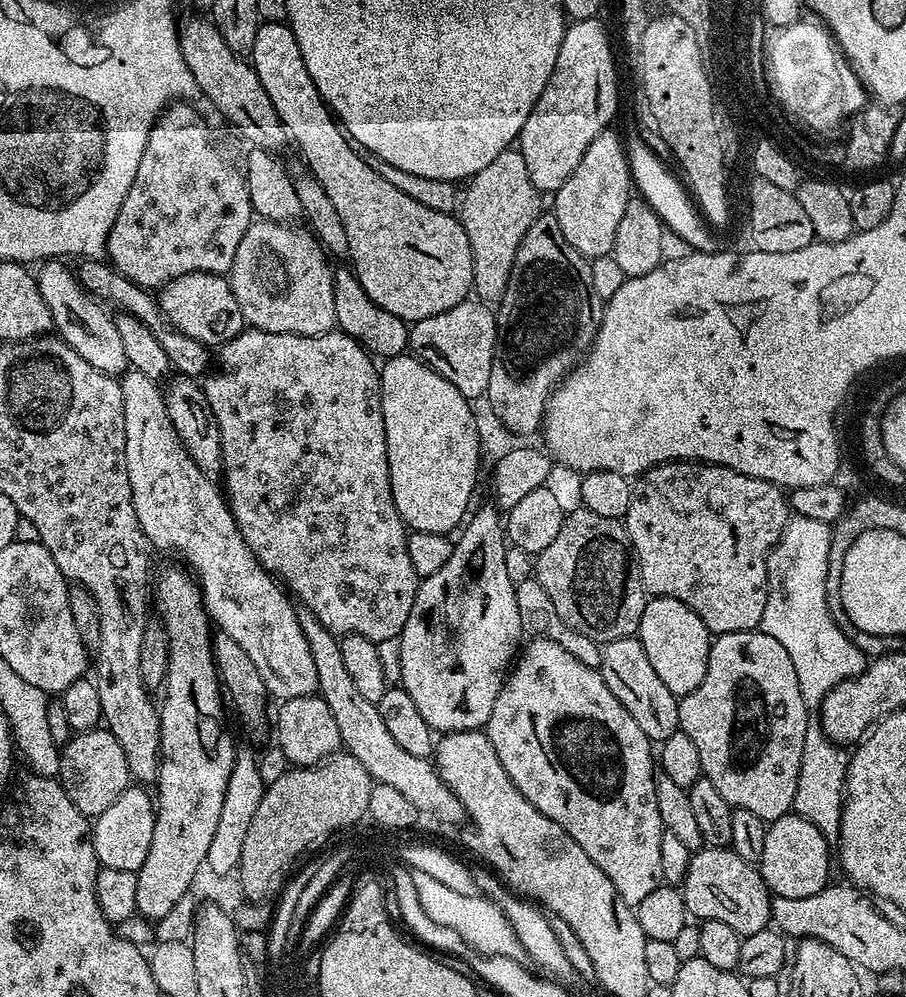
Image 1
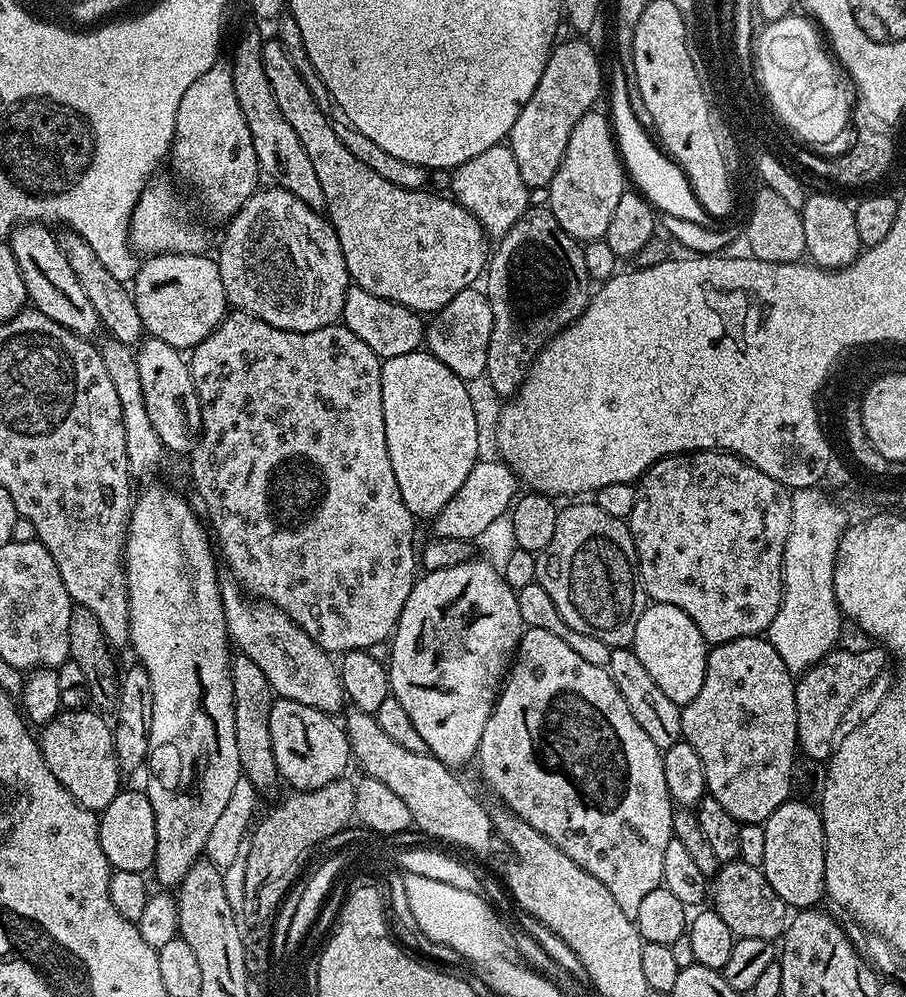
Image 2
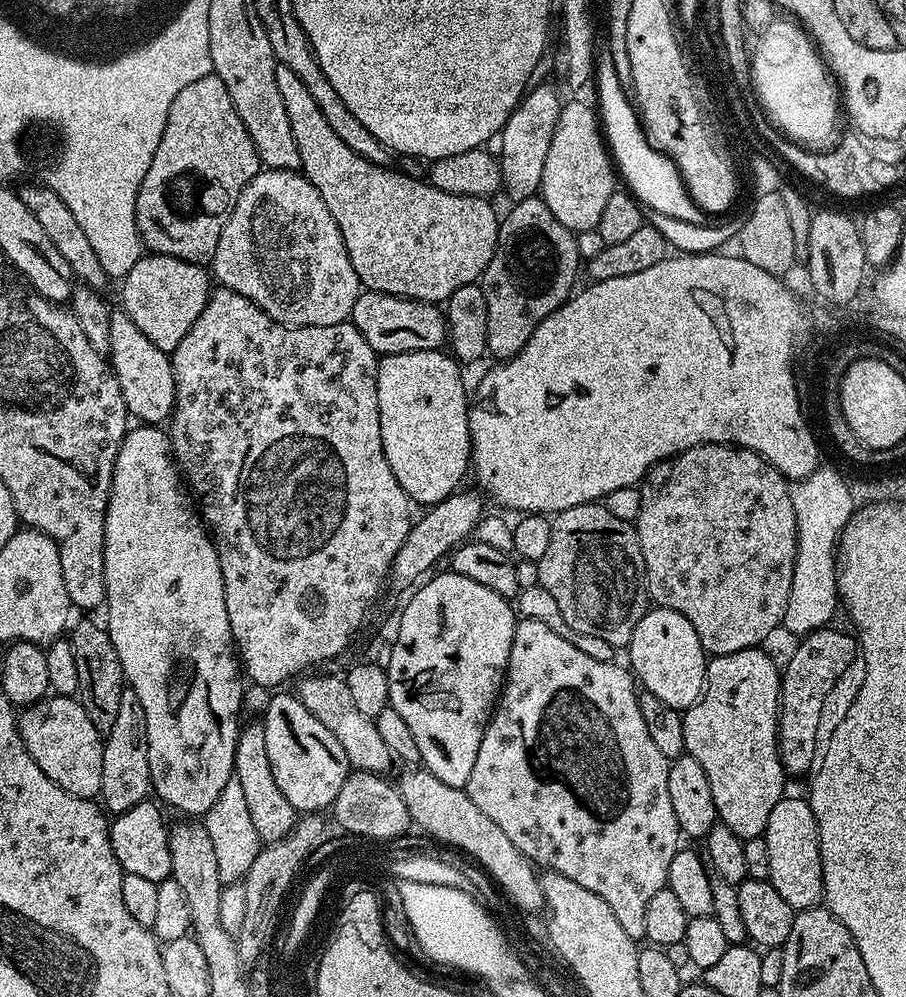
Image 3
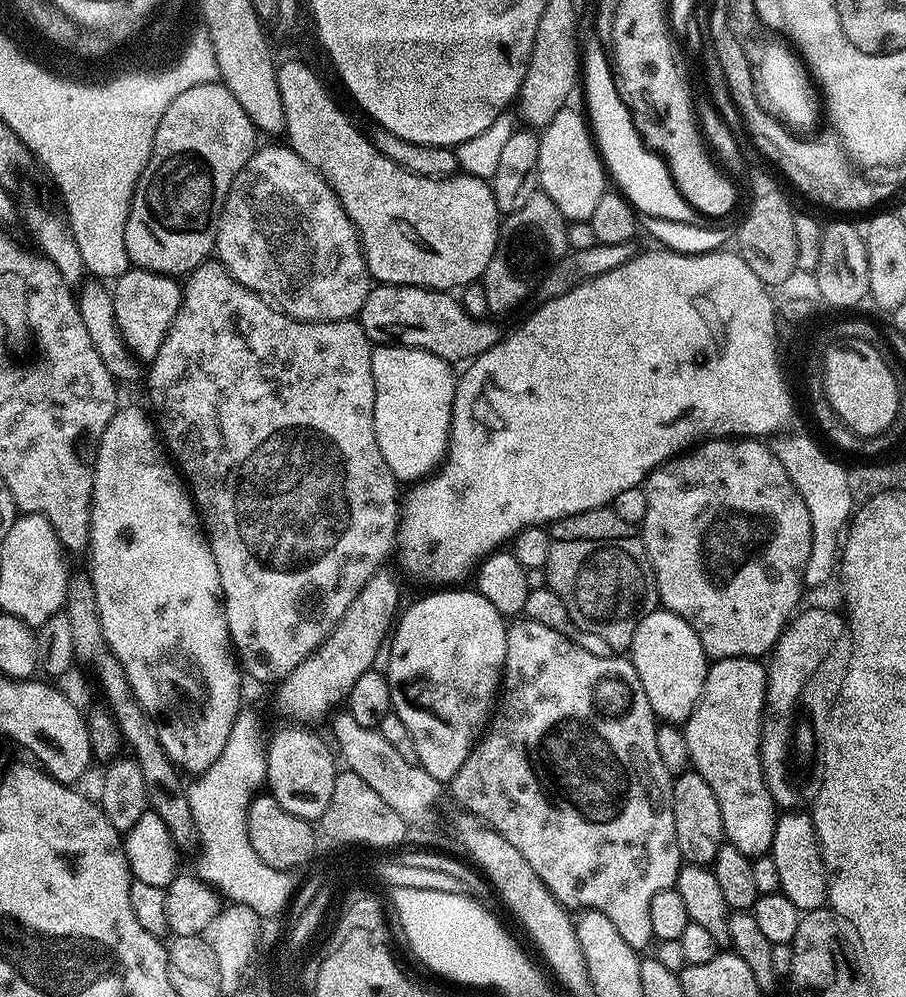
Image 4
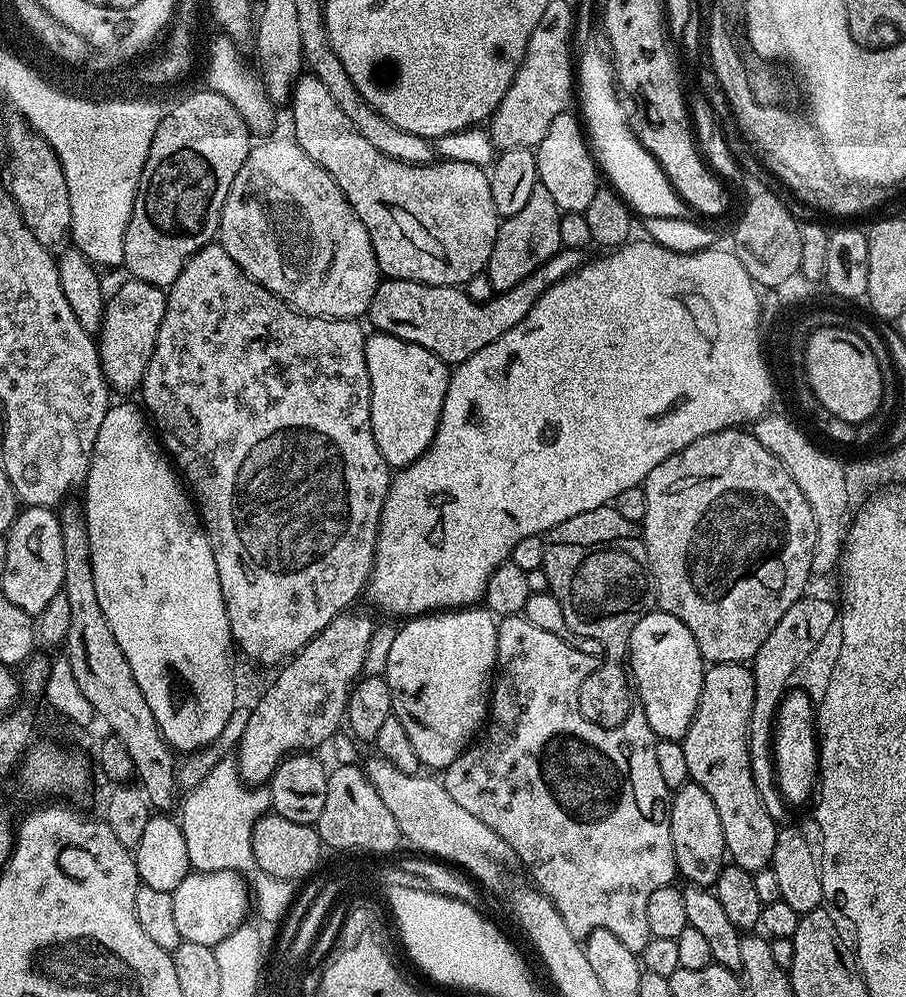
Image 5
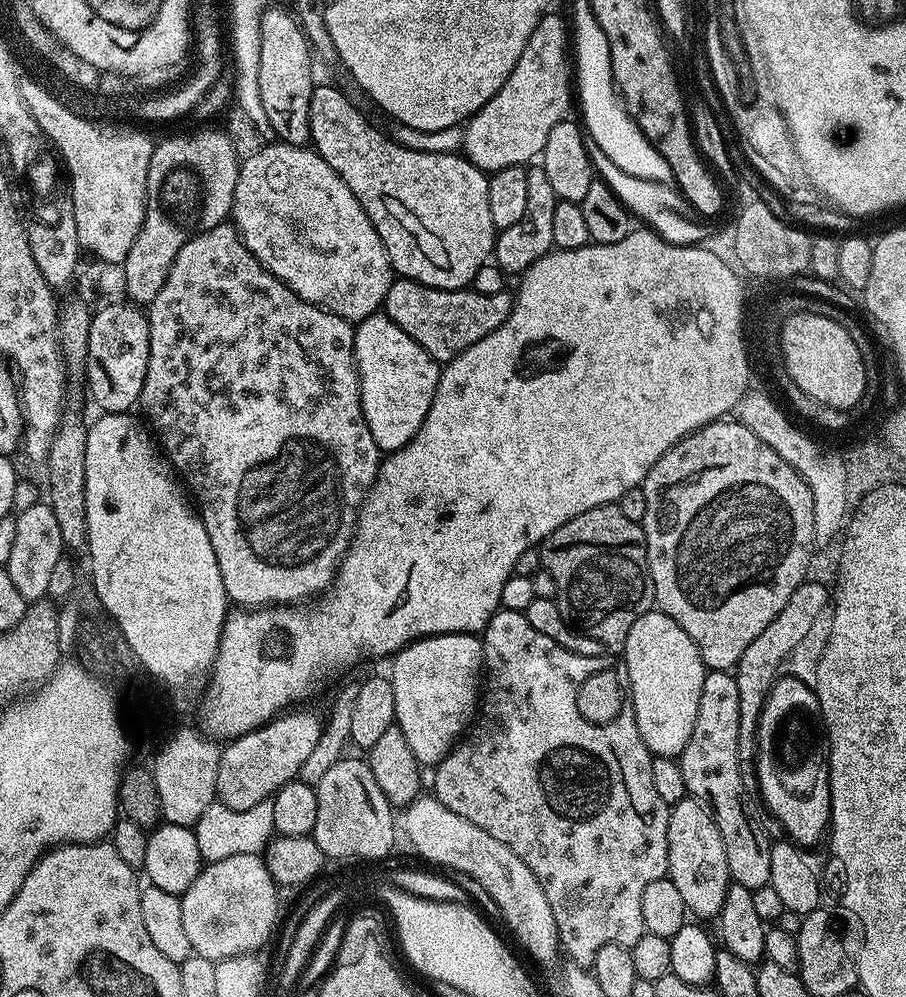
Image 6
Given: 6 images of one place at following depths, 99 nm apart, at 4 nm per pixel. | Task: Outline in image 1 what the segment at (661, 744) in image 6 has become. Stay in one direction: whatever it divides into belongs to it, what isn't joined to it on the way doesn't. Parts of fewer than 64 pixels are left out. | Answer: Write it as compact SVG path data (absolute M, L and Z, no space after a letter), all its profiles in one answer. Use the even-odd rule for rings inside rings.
M665 596L649 599L642 610L638 639L642 642L642 650L646 650L646 658L650 658L650 666L654 666L658 678L662 678L662 683L677 698L690 694L702 678L706 678L706 662L713 637L690 606Z

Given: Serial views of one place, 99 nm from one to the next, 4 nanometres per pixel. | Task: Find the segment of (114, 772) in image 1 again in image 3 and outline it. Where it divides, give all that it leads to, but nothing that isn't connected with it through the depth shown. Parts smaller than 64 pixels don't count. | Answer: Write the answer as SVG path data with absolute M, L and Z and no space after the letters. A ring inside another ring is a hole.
M48 694L35 704L29 704L19 713L20 737L30 750L30 758L62 790L78 798L96 800L102 786L102 754L104 736L90 722L79 699Z

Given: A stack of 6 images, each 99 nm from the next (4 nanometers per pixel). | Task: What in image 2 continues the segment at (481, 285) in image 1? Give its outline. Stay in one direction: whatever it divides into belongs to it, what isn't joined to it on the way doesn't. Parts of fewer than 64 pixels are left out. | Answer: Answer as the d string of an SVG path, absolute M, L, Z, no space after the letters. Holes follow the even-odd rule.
M501 142L490 146L490 150L482 150L470 162L462 162L451 169L452 192L456 203L460 204L484 227L484 234L489 238L504 236L518 222L518 218L530 207L530 190L526 182L522 182L522 174L518 171L518 162L507 143Z

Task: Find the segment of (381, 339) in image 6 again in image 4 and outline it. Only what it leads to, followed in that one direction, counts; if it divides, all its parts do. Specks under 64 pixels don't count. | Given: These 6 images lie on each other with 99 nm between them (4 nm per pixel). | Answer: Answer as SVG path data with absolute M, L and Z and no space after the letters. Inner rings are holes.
M382 344L373 347L372 350L372 369L374 370L374 434L378 438L378 450L382 450L382 458L386 458L386 466L390 466L390 470L395 474L397 481L404 482L404 480L412 480L408 482L419 482L435 473L439 469L440 465L444 463L448 455L448 439L450 438L450 430L452 429L452 407L454 406L454 394L456 393L456 382L458 379L457 373L452 373L453 365L447 360L438 358L434 354L430 354L426 350L421 348L407 348L405 344Z

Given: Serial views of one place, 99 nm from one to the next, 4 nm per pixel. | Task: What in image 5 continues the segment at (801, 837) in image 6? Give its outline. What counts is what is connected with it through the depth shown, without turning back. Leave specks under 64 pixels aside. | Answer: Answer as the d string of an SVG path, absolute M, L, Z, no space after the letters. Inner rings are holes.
M789 689L776 712L772 750L775 754L774 781L777 792L785 803L802 804L811 799L819 777L819 741L816 727L816 706L802 690ZM812 792L812 793L811 793Z

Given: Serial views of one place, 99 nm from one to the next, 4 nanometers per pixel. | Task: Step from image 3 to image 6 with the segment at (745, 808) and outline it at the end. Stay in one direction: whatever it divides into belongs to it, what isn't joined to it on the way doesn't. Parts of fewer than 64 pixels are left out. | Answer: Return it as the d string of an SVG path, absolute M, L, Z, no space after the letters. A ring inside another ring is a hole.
M705 671L702 682L702 698L698 698L698 714L694 718L694 730L690 734L690 742L680 752L678 763L682 770L682 778L686 782L688 796L700 800L708 808L709 814L714 818L714 826L718 826L718 834L722 834L722 846L726 846L726 862L728 875L733 881L747 888L769 887L770 858L768 848L760 845L752 824L748 821L748 812L744 809L744 788L746 781L740 773L738 762L738 682L731 671L714 672Z

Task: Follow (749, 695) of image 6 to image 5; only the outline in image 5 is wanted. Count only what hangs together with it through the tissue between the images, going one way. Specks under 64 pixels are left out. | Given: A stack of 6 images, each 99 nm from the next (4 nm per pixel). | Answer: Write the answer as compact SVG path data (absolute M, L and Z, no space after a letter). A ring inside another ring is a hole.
M805 594L798 602L794 602L794 606L790 606L790 610L786 610L786 614L782 614L778 626L770 630L770 638L766 638L762 646L758 646L758 654L750 661L754 678L754 710L750 710L748 749L750 770L757 782L772 782L776 779L772 737L777 708L792 684L792 675L803 666L804 659L827 638L828 631L833 631L835 622L833 604Z

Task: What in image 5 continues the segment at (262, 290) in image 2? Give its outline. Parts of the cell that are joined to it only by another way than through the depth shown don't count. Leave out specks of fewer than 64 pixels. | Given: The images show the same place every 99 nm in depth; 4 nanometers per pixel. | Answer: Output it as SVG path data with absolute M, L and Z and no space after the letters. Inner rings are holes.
M264 138L253 143L246 162L242 162L242 170L238 170L230 186L230 194L226 194L226 202L222 206L218 243L226 250L226 254L230 254L230 258L234 258L234 262L238 262L238 266L248 277L261 284L266 290L273 292L279 300L283 300L295 312L301 312L303 316L327 316L330 320L351 320L363 317L370 306L370 298L374 298L374 290L378 290L382 279L378 258L370 242L370 234L366 234L366 226L362 226L358 214L354 214L338 182L334 182L334 178L326 169L318 166L318 162L314 162L314 158L310 158L310 154L306 154L306 150L302 150L302 146L298 146L295 139L274 139Z

